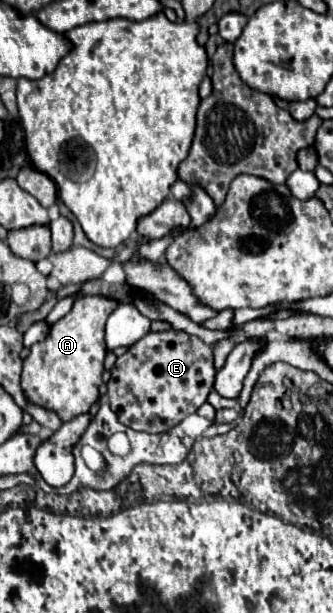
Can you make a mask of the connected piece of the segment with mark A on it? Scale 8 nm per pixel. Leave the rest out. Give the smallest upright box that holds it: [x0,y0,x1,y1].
[21,295,117,421]

